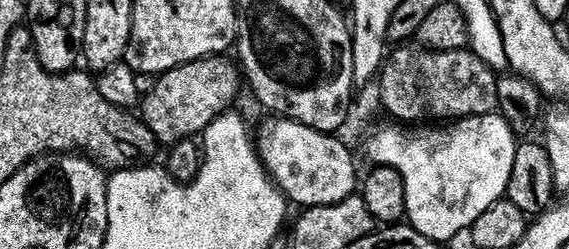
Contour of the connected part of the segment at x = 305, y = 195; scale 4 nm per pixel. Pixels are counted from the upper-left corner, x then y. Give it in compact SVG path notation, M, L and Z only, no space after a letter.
M266 117L259 125L256 130L258 156L266 172L291 204L302 203L303 208L323 207L355 194L354 159L336 136L281 117Z

